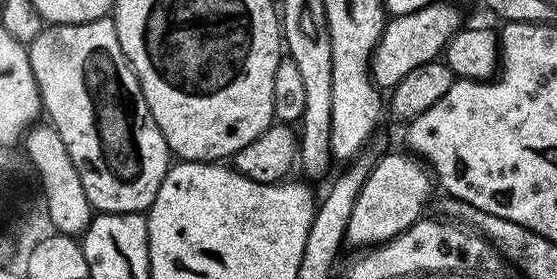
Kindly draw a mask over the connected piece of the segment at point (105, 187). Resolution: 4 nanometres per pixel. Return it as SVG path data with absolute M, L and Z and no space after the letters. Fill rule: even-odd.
M108 17L97 18L93 22L80 22L74 26L50 25L28 47L29 63L41 93L41 104L44 113L49 113L48 121L57 129L59 136L63 136L63 144L67 144L67 152L71 156L71 164L75 164L75 172L79 172L79 180L83 180L83 192L87 192L87 200L94 211L106 214L136 214L148 211L152 206L155 196L159 192L159 184L163 184L165 173L171 165L169 146L163 140L163 132L155 124L151 112L147 108L147 100L141 91L139 80L119 44L119 36L115 32L112 21Z

